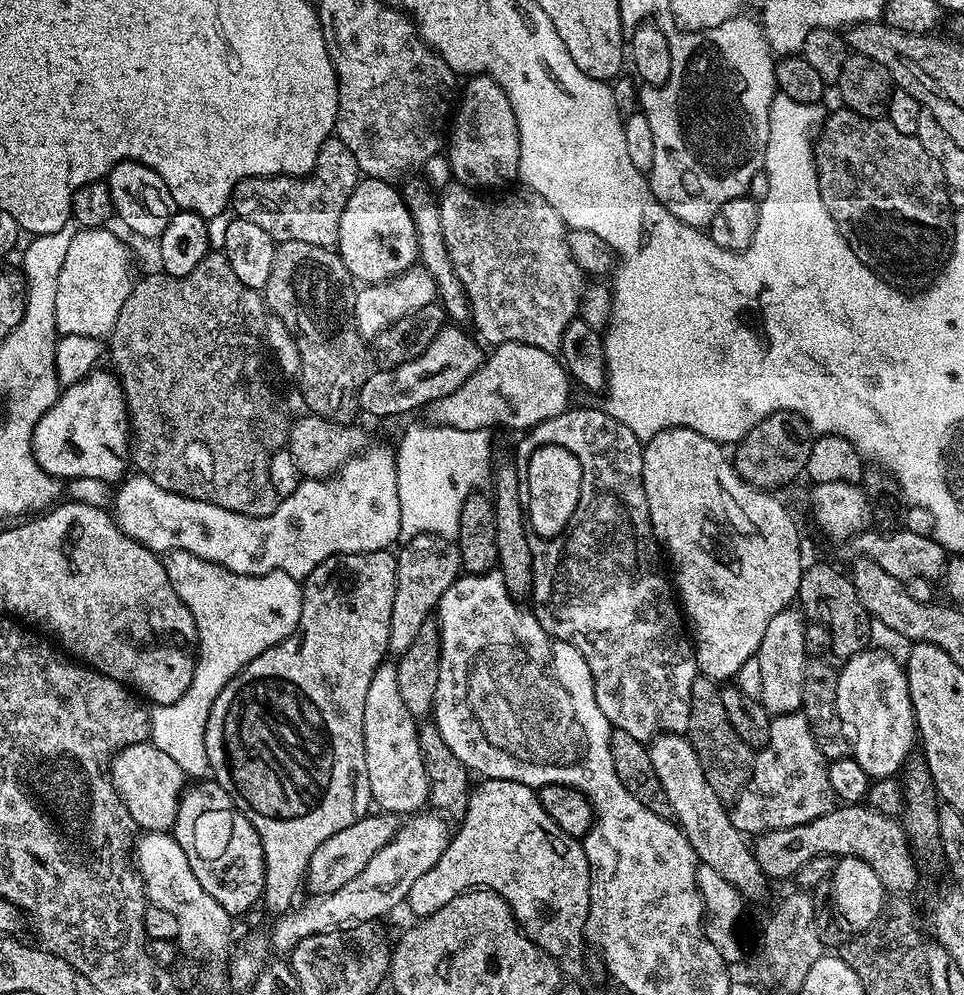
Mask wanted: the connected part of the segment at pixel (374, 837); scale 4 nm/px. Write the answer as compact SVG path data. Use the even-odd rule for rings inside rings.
M392 814L376 815L380 816L366 815L358 822L354 822L354 826L346 826L346 830L330 834L330 838L326 838L326 842L322 842L318 850L314 850L306 873L306 888L308 884L313 897L334 894L334 890L342 890L342 886L346 886L350 878L358 878L358 874L366 870L366 862L370 862L370 858L374 858L374 854L378 854L378 850L382 850L386 842L396 837L397 817Z

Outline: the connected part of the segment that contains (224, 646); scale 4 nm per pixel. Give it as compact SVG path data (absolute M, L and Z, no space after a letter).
M175 551L163 557L164 569L170 578L170 586L174 586L174 594L182 598L182 602L190 610L196 627L198 651L194 678L190 682L190 690L178 698L173 704L152 704L148 717L148 734L150 743L162 754L170 754L174 762L188 778L204 778L209 775L208 759L206 758L206 722L210 718L210 710L222 694L222 690L244 669L258 654L270 650L275 644L282 643L292 632L296 631L302 614L302 598L304 590L297 577L285 572L271 572L265 576L247 576L234 574L220 564L198 558L189 552Z

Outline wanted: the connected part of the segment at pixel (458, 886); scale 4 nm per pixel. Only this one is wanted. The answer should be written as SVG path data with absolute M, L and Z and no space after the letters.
M487 778L481 779L479 782L481 784L477 788L475 785L468 793L468 809L459 821L459 824L461 823L460 829L457 832L455 829L451 833L442 858L438 858L438 862L434 862L434 866L430 866L430 870L426 870L426 874L422 874L422 878L417 878L414 886L410 886L406 908L409 908L413 912L413 917L423 918L434 914L438 910L442 910L442 906L446 906L446 902L450 902L450 898L454 898L458 894L478 888L487 888L490 892L498 893L510 905L512 913L516 916L517 922L520 923L520 929L538 947L546 950L546 954L550 954L550 958L554 958L554 962L560 967L561 973L565 977L580 978L576 976L580 976L584 972L584 948L586 949L584 927L586 926L588 911L590 910L590 870L586 862L583 843L577 837L566 834L562 830L562 826L558 826L558 822L554 822L554 818L550 818L550 814L546 814L546 810L542 810L542 802L540 801L537 789L531 788L529 784L514 782L513 780L489 780Z

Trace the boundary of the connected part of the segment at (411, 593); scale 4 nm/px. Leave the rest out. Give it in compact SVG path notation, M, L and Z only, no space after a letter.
M429 532L404 540L399 545L400 552L395 553L396 558L396 589L394 590L394 610L390 610L390 638L388 650L393 657L399 658L406 650L410 650L418 630L429 623L430 617L435 613L442 594L450 590L452 585L462 574L460 567L460 546L455 539L446 536L431 536Z

